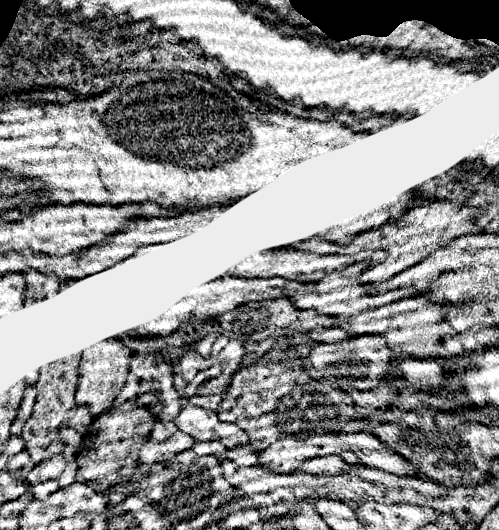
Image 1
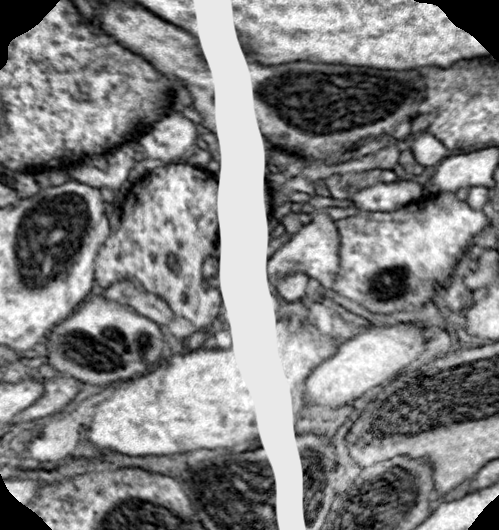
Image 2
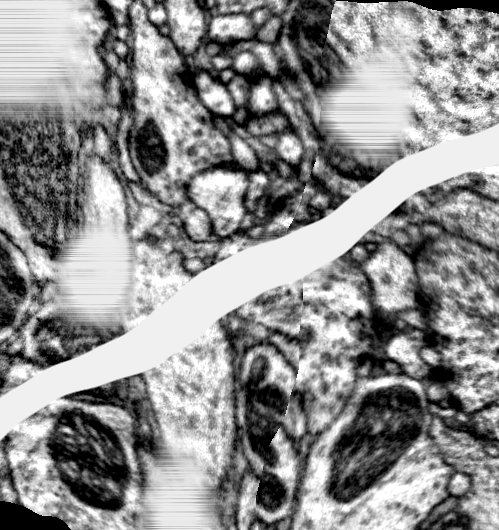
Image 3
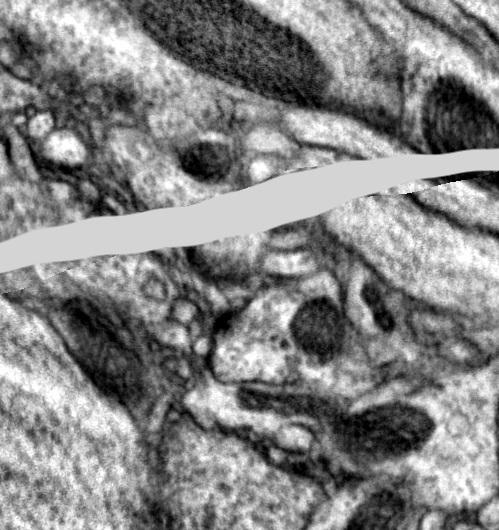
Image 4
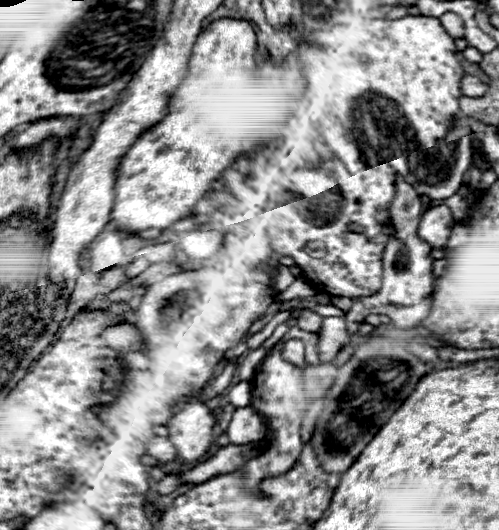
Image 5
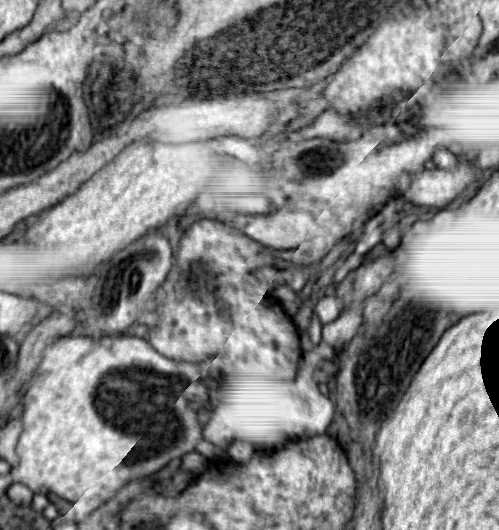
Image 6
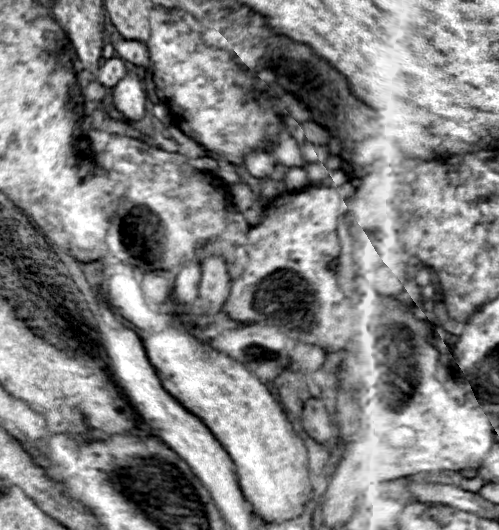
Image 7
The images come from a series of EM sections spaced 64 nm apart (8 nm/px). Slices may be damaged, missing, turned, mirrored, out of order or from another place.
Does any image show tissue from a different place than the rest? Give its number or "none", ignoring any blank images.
1

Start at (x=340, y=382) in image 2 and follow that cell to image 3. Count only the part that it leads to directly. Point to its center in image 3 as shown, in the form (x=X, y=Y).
(x=105, y=212)

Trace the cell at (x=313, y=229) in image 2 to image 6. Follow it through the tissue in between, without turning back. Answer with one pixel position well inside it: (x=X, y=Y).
(x=293, y=231)

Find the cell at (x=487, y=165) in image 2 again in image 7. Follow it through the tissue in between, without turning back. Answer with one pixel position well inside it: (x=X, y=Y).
(x=128, y=97)

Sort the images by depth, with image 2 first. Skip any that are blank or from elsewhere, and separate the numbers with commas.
2, 3, 6, 5, 4, 7

